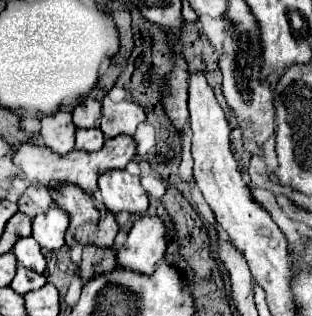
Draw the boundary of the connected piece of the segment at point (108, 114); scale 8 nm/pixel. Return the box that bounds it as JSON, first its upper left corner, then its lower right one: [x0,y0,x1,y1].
[100,100,146,138]

